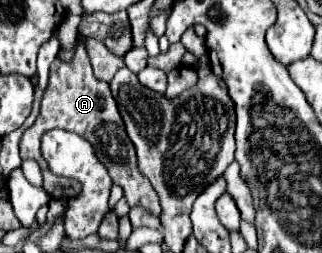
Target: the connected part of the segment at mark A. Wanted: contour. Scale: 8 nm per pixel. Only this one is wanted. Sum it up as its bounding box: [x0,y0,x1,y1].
[20,36,162,216]

